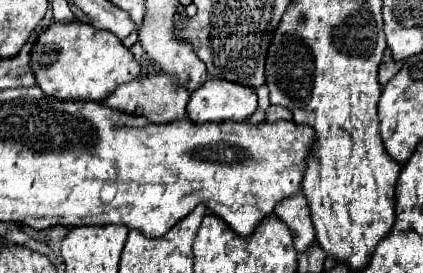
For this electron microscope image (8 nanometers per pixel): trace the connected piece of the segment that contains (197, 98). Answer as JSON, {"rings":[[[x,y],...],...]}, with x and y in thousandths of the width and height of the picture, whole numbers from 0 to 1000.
{"rings":[[[501,286],[449,344],[444,432],[463,454],[487,447],[582,447],[610,403],[600,322]]]}

